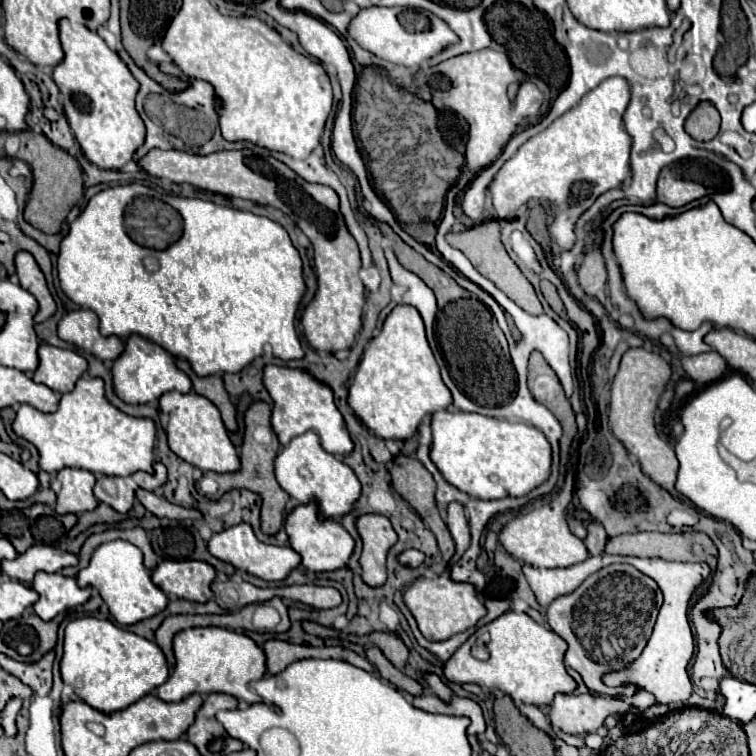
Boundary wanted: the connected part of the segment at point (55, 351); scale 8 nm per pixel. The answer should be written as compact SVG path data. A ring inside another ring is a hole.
M47 343L39 345L39 367L33 373L35 383L43 383L57 393L73 391L75 381L85 373L87 361L71 351Z

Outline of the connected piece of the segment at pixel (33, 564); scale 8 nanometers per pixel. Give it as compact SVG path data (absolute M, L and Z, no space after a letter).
M33 545L23 555L15 557L13 561L5 559L1 563L1 567L7 575L11 575L13 579L23 581L27 585L31 585L33 575L37 571L57 573L67 565L77 565L77 555L63 551L59 547L51 547L51 545Z

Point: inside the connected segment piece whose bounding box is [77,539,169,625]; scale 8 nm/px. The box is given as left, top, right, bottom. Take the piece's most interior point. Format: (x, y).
(116, 569)

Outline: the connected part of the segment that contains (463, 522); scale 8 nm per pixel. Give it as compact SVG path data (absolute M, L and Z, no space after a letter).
M449 503L447 509L447 527L453 535L455 541L455 557L461 557L465 553L465 549L469 547L471 541L471 533L469 533L469 521L465 519L465 509L461 503Z

